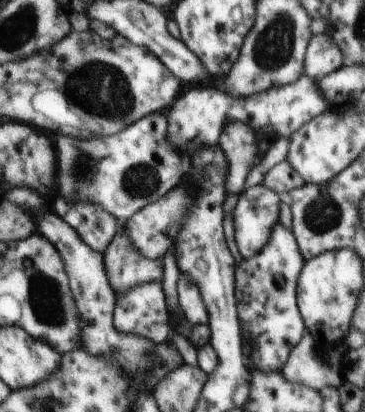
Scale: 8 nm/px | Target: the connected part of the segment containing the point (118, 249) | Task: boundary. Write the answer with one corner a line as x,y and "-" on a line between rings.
124,223
119,224
118,231
105,251
105,273
115,295
147,281
159,281
163,263
143,259
133,251
133,247
127,243
127,237
121,235
124,233

